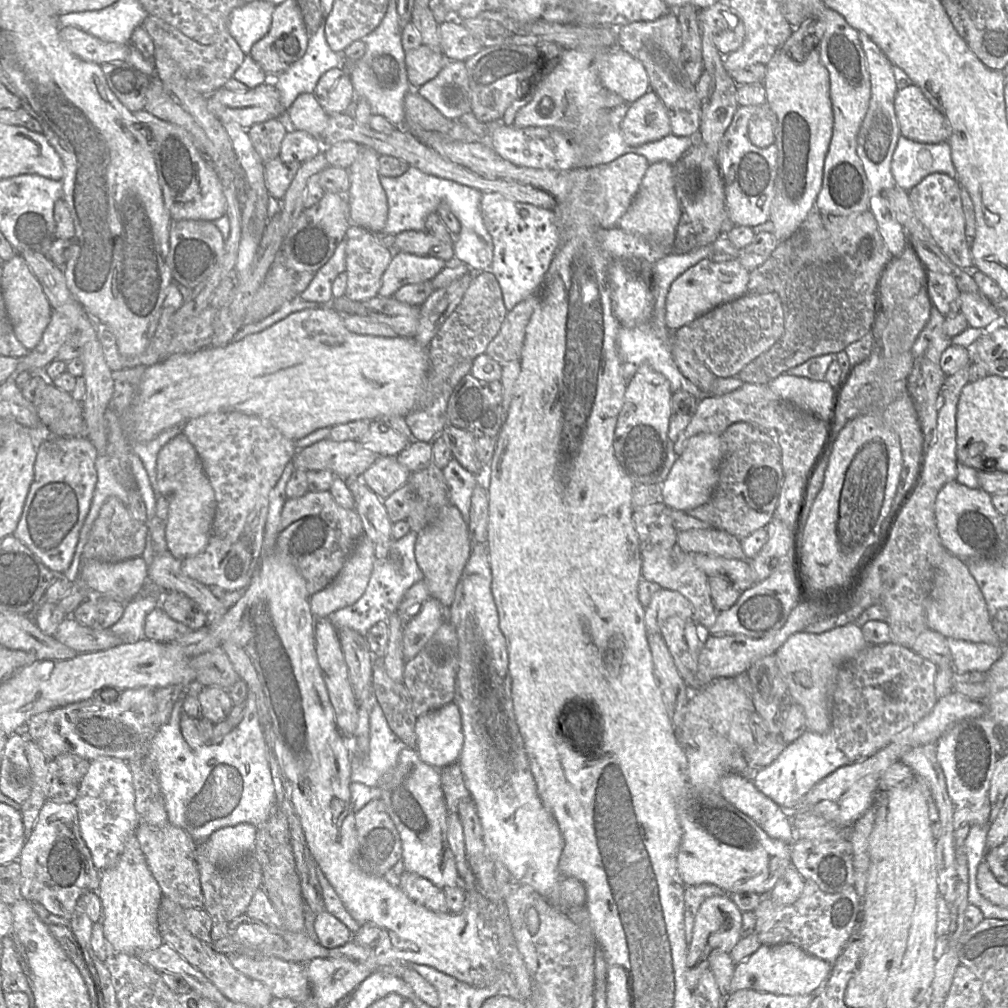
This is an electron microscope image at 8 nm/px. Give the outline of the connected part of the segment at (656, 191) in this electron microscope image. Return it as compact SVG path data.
M660 161L649 165L641 181L639 190L629 209L619 221L618 227L627 233L643 236L660 246L671 246L673 251L673 244L680 215L680 205L674 187L673 164L666 161Z

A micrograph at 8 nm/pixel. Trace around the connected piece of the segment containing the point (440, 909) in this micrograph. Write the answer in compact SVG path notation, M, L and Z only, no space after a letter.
M404 871L399 888L416 904L437 913L449 912L444 890L418 874Z

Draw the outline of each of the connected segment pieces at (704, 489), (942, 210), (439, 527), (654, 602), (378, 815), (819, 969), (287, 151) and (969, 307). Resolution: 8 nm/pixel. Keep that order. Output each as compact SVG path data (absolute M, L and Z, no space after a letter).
M700 433L690 438L684 452L677 457L662 482L661 501L676 510L692 510L706 504L717 484L722 459L723 443L720 435Z
M935 172L927 175L908 194L917 218L942 252L959 268L973 271L971 250L967 245L965 235L961 185L958 180L945 173Z
M453 505L441 509L437 519L418 533L415 557L424 575L430 598L438 600L446 609L454 602L456 587L472 551L469 525Z
M660 588L651 597L645 607L645 626L647 634L661 633L664 621L673 616L694 619L690 601L681 593Z
M380 798L371 800L355 812L357 836L353 862L358 869L369 876L384 877L385 874L403 857L400 835Z
M793 943L779 945L761 945L751 956L735 966L730 990L755 990L776 995L809 995L823 982L827 981L832 970L832 963L812 955Z
M289 127L279 152L279 157L285 162L304 162L314 158L323 150L319 140L305 131Z
M960 292L960 313L965 317L968 326L982 328L986 332L999 324L999 316L993 307L981 294Z

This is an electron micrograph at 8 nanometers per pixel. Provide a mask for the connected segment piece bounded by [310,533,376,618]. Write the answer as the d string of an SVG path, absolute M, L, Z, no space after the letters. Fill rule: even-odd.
M363 533L337 577L327 587L310 597L313 616L328 618L332 613L357 602L368 586L375 559L374 543Z

